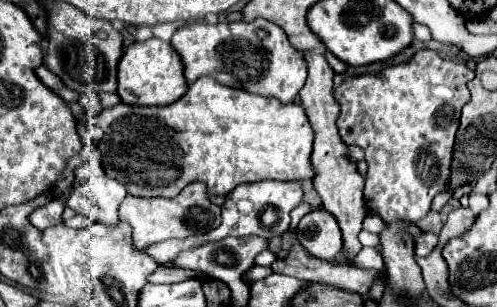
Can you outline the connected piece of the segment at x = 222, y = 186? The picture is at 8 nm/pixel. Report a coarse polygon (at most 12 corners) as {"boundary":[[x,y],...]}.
{"boundary":[[205,76],[169,106],[105,108],[131,196],[307,180],[297,104]]}

